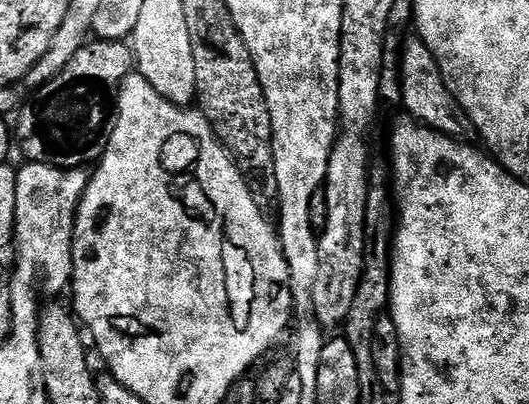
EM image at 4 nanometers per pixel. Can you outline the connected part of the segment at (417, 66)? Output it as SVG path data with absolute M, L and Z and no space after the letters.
M410 35L406 46L400 49L400 80L402 82L403 110L407 109L409 116L420 125L427 125L429 129L443 133L445 137L466 139L469 133L475 132L474 124L468 115L458 106L458 100L448 91L448 83L444 83L444 75L440 75L440 67L428 51L426 44L416 35Z

